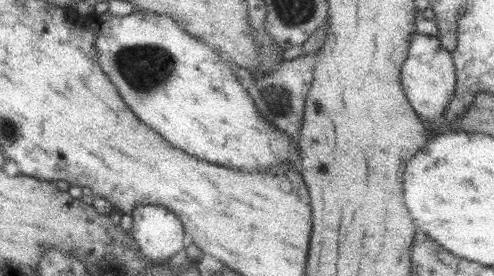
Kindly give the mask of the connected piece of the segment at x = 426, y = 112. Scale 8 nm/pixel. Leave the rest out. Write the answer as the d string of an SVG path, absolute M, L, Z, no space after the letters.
M413 31L400 68L400 81L404 95L415 114L426 124L433 126L454 96L456 70L450 52L441 46L437 37Z

